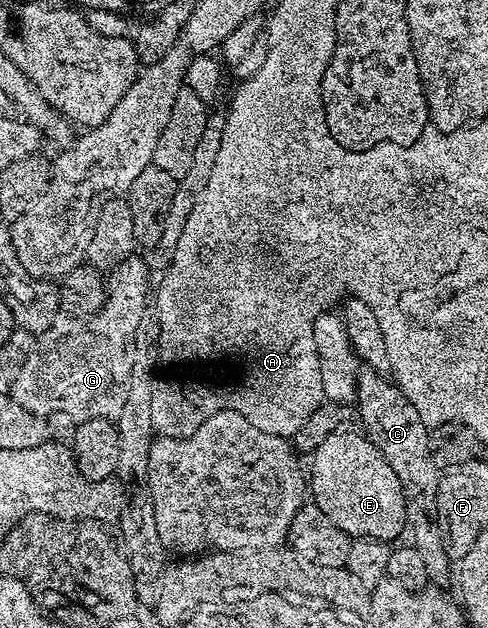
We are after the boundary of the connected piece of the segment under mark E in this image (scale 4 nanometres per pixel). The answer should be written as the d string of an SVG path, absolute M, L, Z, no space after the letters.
M340 430L333 434L323 442L310 456L311 463L311 483L309 479L309 495L313 498L314 506L321 509L321 513L325 513L325 517L329 517L329 521L333 521L333 525L337 525L337 529L341 529L345 534L351 536L352 539L376 539L385 544L390 544L391 539L395 539L399 534L405 531L405 497L401 493L401 481L397 481L393 469L389 469L389 464L385 462L385 457L381 457L381 453L377 453L377 449L373 449L371 442L367 440L367 436L362 433Z

